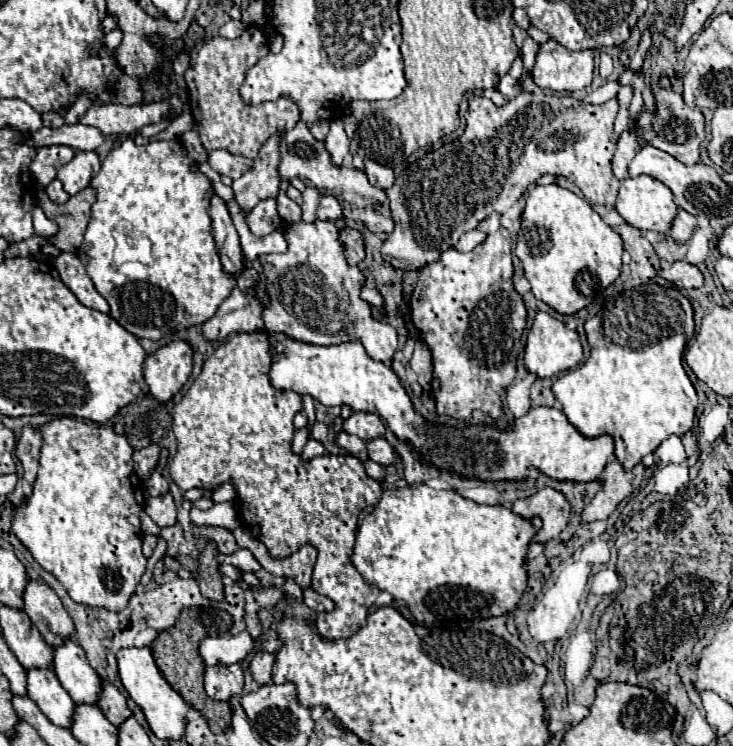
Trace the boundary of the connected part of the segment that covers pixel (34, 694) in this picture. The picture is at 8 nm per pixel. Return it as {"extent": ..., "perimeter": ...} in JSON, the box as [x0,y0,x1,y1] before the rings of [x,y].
{"extent":[27,669,75,725],"perimeter":[[[27,669],[27,695],[55,725],[71,725],[75,703],[51,669]]]}

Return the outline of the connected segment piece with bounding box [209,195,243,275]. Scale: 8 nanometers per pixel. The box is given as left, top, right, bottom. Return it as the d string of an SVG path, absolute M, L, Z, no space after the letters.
M215 195L211 199L209 215L213 219L213 235L217 239L217 251L219 251L223 269L227 273L237 275L243 267L243 253L241 253L241 245L239 245L239 235L231 223L229 211L221 197Z

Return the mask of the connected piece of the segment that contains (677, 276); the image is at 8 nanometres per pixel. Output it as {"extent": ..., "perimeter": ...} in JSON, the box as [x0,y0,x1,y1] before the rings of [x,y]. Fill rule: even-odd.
{"extent":[659,261,703,289],"perimeter":[[[677,261],[671,265],[665,265],[659,273],[659,277],[663,277],[665,281],[673,283],[677,289],[693,289],[693,287],[701,287],[703,285],[703,275],[701,271],[685,261]]]}

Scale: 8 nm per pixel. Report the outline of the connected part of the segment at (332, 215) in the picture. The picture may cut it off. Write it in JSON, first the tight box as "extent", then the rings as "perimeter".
{"extent":[317,197,341,221],"perimeter":[[[321,197],[317,207],[317,219],[321,221],[337,221],[341,219],[341,205],[335,197]]]}

